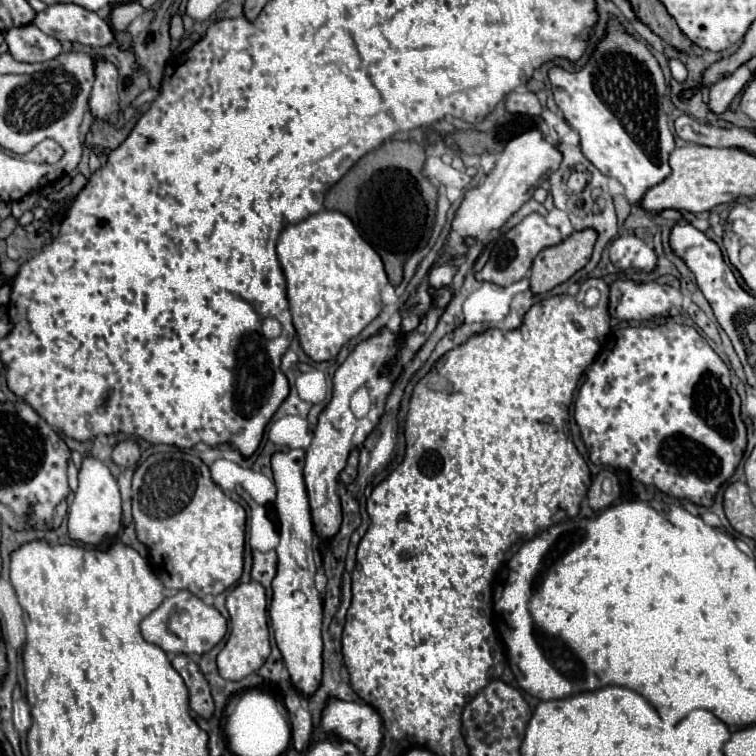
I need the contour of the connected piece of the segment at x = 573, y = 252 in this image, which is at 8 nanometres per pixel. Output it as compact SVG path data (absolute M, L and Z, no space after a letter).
M581 230L573 232L561 244L541 250L531 266L531 292L543 294L555 288L557 284L569 280L577 270L581 270L589 262L595 240L595 230Z

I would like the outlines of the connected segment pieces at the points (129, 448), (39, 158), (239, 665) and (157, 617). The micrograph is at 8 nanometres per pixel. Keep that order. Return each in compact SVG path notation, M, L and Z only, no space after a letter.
M121 440L115 448L113 448L113 462L119 466L129 466L135 468L137 462L141 458L141 450L139 444L135 440Z
M43 140L23 158L37 164L55 164L61 156L63 156L63 148L55 140Z
M259 582L237 584L227 596L227 610L231 616L231 634L217 656L217 668L225 680L243 680L247 674L257 672L271 654L265 588Z
M179 590L175 596L165 598L163 604L141 622L143 638L163 648L167 654L205 654L223 640L225 632L227 620L221 612L215 606L207 606L189 590Z

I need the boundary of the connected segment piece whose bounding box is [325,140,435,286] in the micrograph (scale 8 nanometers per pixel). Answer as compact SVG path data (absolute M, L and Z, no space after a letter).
M387 140L377 150L365 154L357 166L353 166L337 186L331 186L325 194L325 208L339 210L351 218L359 234L377 250L385 264L387 278L393 286L403 280L403 264L413 250L423 248L431 236L433 228L433 202L427 208L417 176L421 176L421 166L425 162L425 150L415 142Z

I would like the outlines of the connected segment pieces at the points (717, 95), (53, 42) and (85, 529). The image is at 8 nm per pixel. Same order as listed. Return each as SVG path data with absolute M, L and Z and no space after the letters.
M741 64L733 74L721 78L711 86L709 94L709 108L715 114L723 114L723 110L731 104L731 100L745 88L745 84L751 80L751 70L747 64Z
M37 26L7 30L5 42L9 44L9 54L19 62L45 62L61 54L61 42L41 32Z
M85 456L79 468L79 488L69 506L69 536L83 544L99 544L107 534L115 534L121 526L121 496L109 468L93 456Z

